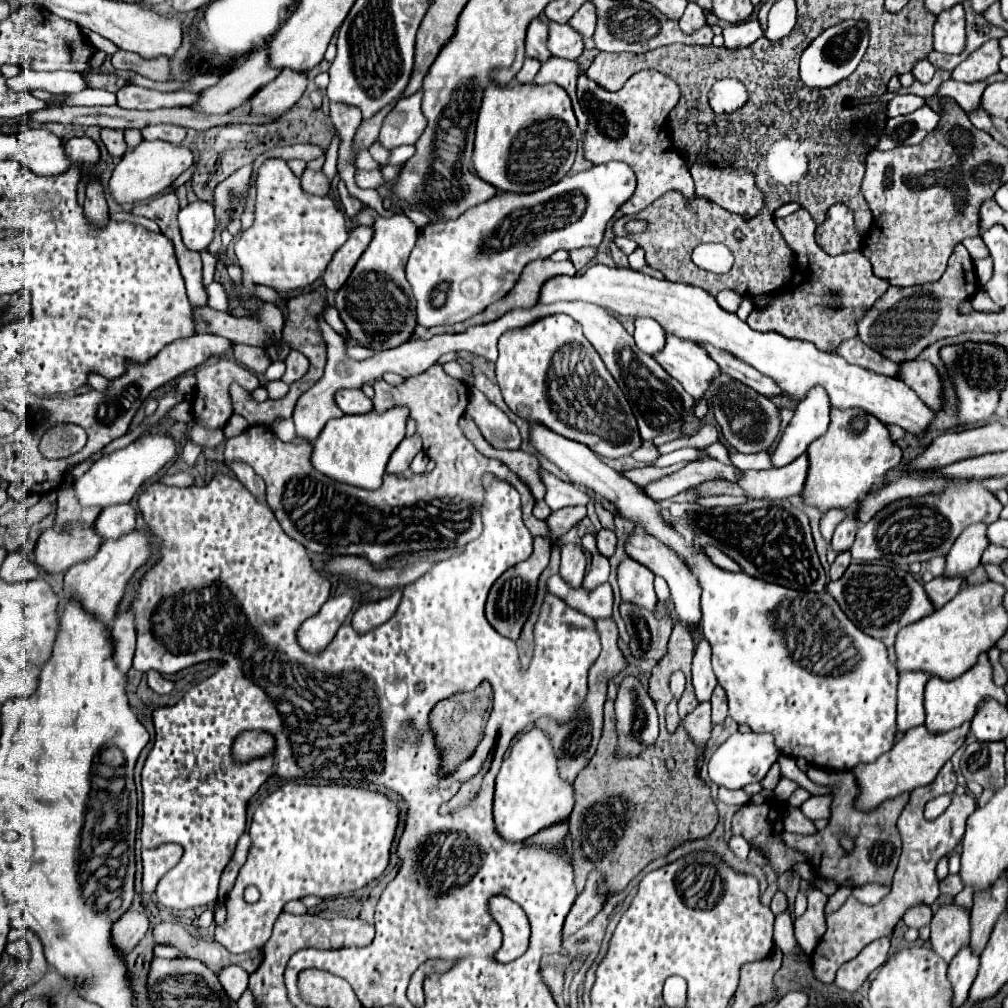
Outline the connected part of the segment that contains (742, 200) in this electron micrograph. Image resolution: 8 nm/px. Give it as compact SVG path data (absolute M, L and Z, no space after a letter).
M695 164L691 168L691 176L695 180L695 194L717 202L729 212L752 218L765 205L751 172L739 168L713 168L709 164Z

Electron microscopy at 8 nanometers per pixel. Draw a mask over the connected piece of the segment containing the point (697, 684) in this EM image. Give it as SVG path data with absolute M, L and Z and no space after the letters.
M701 638L693 656L693 688L695 688L697 700L709 702L715 686L717 686L717 678L711 668L711 650L707 640Z

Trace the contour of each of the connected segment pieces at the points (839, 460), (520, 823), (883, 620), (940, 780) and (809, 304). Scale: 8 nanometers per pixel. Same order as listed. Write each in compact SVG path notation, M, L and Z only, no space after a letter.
M831 408L829 430L807 448L809 472L801 492L803 504L817 508L821 514L829 510L845 510L861 500L887 470L901 462L901 450L891 440L885 424L859 408Z
M539 728L523 734L511 748L495 780L493 822L497 834L507 842L521 842L555 820L565 820L575 804L571 784L559 780L551 742Z
M851 562L839 580L829 580L827 592L837 600L841 610L859 630L863 630L869 636L875 636L887 648L893 646L895 634L901 628L933 612L931 602L927 600L927 594L923 592L923 586L909 572L899 568L879 566L879 564Z
M947 762L929 786L921 786L911 792L911 798L897 820L897 830L899 830L899 836L903 842L903 852L901 852L899 866L897 866L897 872L893 878L891 894L885 896L875 906L867 906L867 904L855 900L853 896L849 896L847 902L837 912L827 916L827 932L813 952L813 972L821 982L833 982L835 972L839 970L841 964L855 958L863 950L863 946L867 946L869 942L873 942L885 934L891 934L891 930L895 928L899 918L903 918L903 914L909 906L913 906L917 902L927 902L927 904L935 902L935 898L939 896L939 880L935 876L935 866L943 856L951 854L955 850L955 846L963 840L965 820L977 808L977 802L971 794L953 796L951 806L935 820L927 820L923 816L923 808L925 808L925 802L929 802L931 798L953 792L955 786L957 786L957 776L953 772L953 764Z
M805 208L791 216L775 218L775 226L795 254L795 270L789 284L769 294L765 308L755 306L751 310L747 324L761 332L775 330L787 338L809 340L819 350L833 352L837 344L857 336L857 322L889 288L889 282L873 274L871 262L861 248L839 256L827 254L815 240L815 222Z

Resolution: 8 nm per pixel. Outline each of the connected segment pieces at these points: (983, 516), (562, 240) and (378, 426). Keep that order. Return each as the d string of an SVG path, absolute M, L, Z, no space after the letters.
M967 484L963 488L951 488L951 492L931 494L923 498L905 498L879 510L873 520L863 524L851 546L853 560L873 562L889 560L893 564L913 564L925 562L935 556L945 556L957 536L971 524L983 522L991 524L999 518L1001 502L995 494L979 488L977 484Z
M611 162L593 166L585 172L565 176L563 180L531 194L499 192L491 200L469 208L457 220L441 220L427 224L419 236L417 244L407 262L407 280L417 298L417 324L421 326L439 326L439 324L457 324L473 314L481 312L495 300L503 298L519 278L519 272L527 262L535 258L547 258L551 252L559 249L567 251L579 246L597 248L601 244L607 222L613 218L617 208L629 200L635 190L635 174L623 162Z
M391 408L383 414L367 412L359 416L341 416L329 420L313 442L311 464L331 480L351 484L365 490L377 490L383 484L383 474L393 450L405 438L407 408Z

